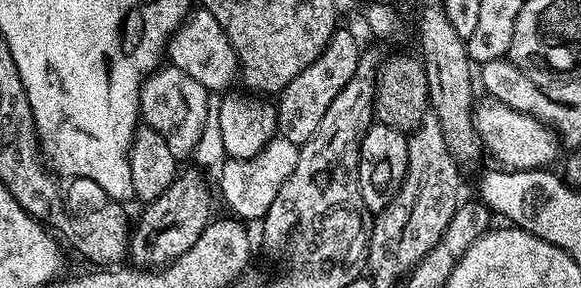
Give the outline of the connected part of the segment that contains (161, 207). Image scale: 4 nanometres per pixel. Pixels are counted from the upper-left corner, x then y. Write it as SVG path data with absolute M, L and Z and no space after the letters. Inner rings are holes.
M187 170L178 175L169 187L155 202L146 203L143 219L139 227L134 227L130 237L130 261L143 262L148 258L151 264L166 264L179 258L193 244L197 244L197 236L212 221L211 190L207 182L195 170Z

